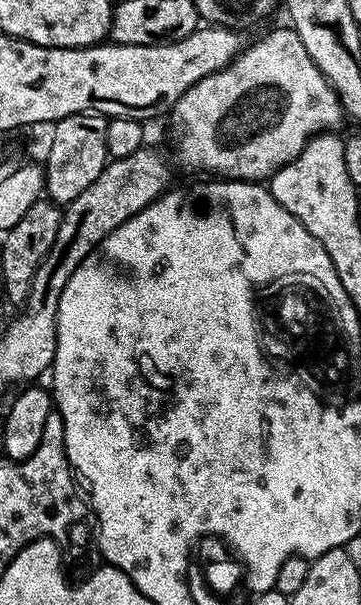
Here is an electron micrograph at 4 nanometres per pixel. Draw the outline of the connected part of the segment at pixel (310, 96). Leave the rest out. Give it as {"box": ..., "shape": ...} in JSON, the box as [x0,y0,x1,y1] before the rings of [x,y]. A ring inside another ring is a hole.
{"box":[172,25,344,181],"shape":[[[283,25],[256,40],[251,47],[250,44],[243,46],[228,66],[189,87],[184,97],[176,101],[172,118],[174,143],[178,146],[178,159],[184,166],[211,171],[214,177],[266,181],[284,165],[300,157],[309,139],[338,129],[344,120],[344,112],[332,85],[324,73],[320,73],[316,61],[308,57],[304,41],[300,41],[293,27]]]}

